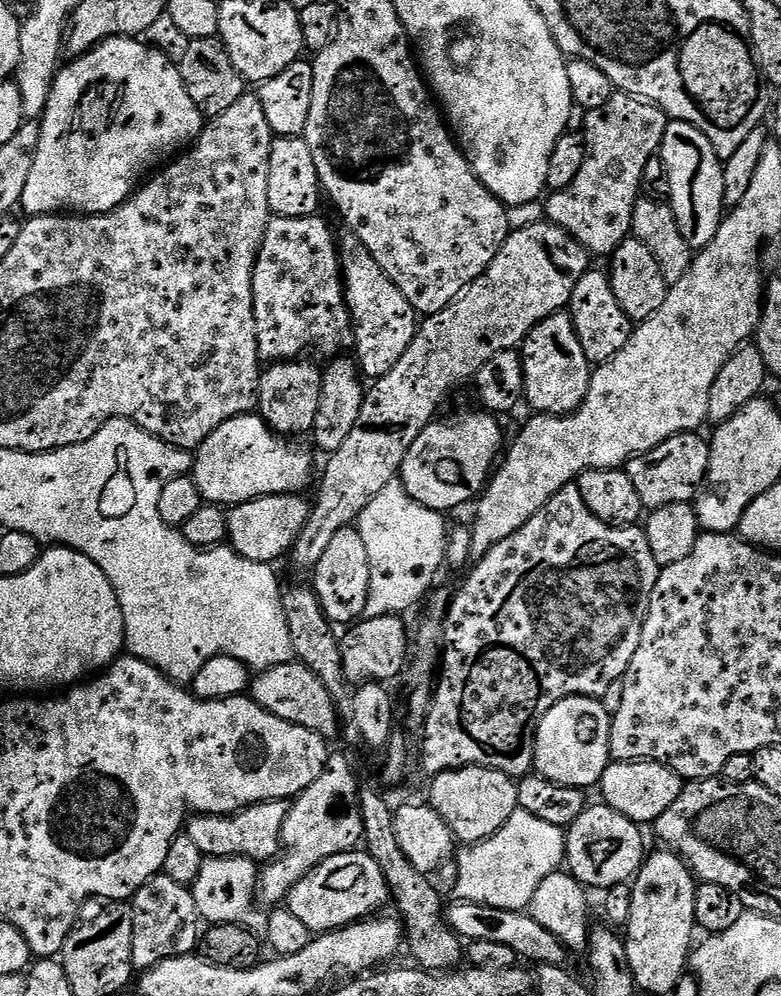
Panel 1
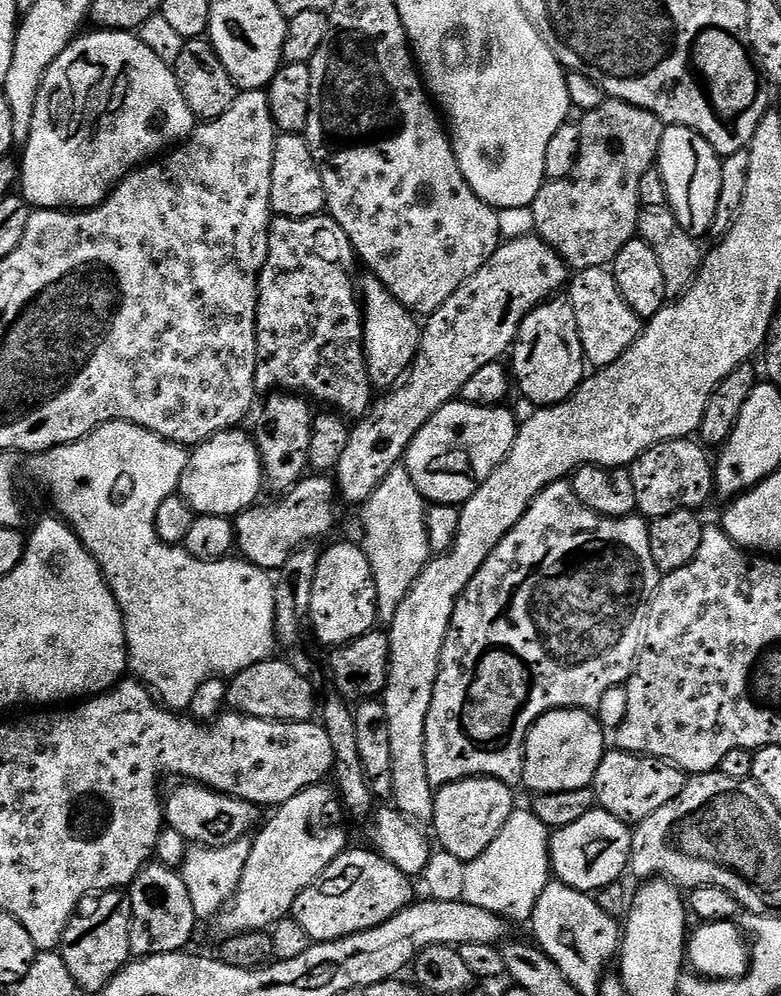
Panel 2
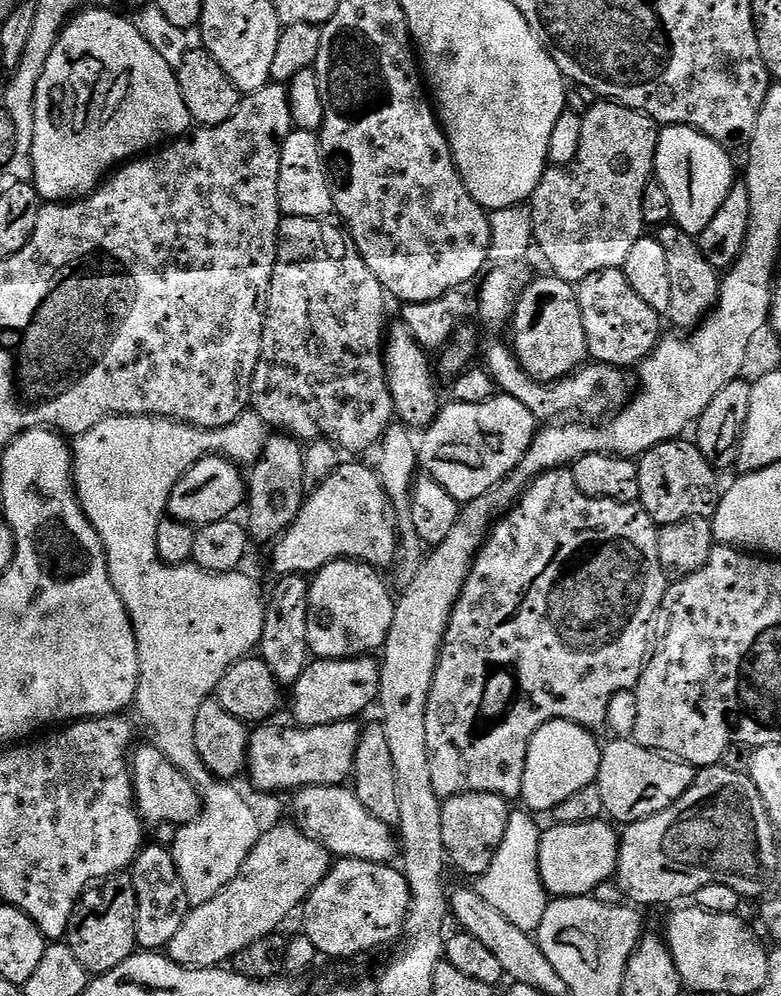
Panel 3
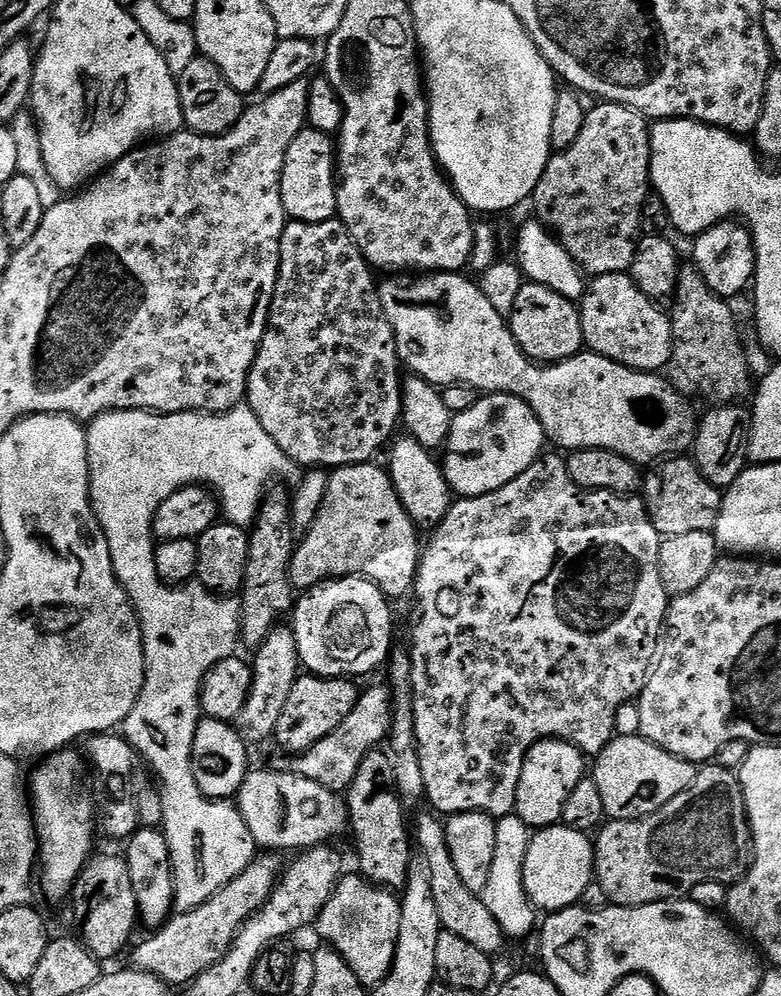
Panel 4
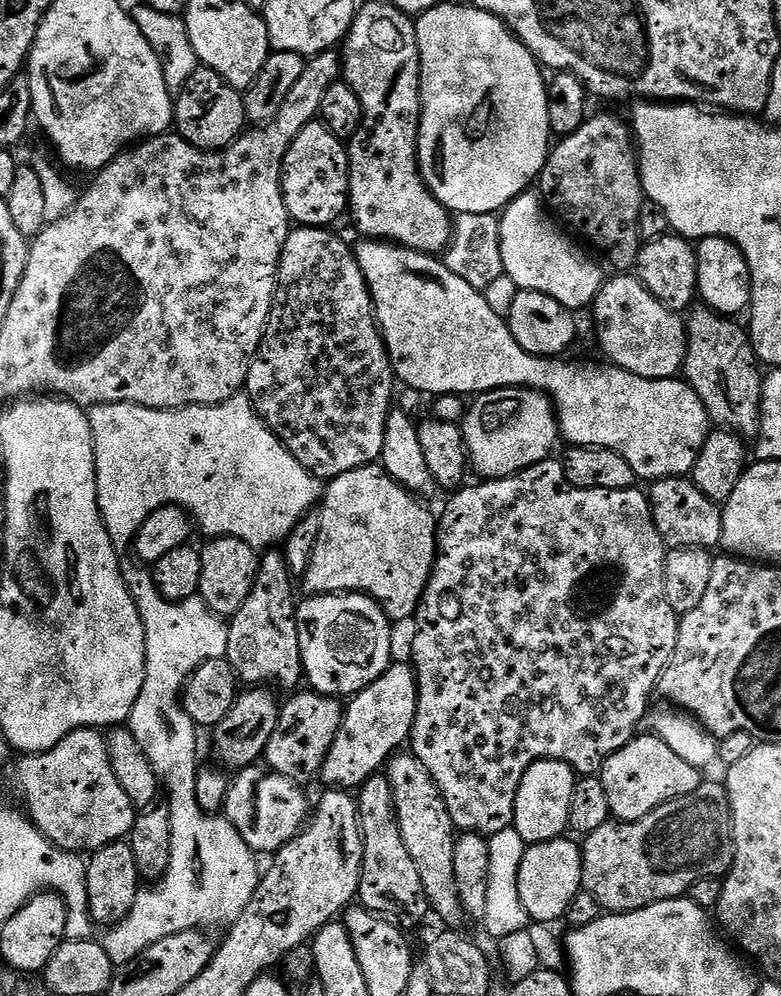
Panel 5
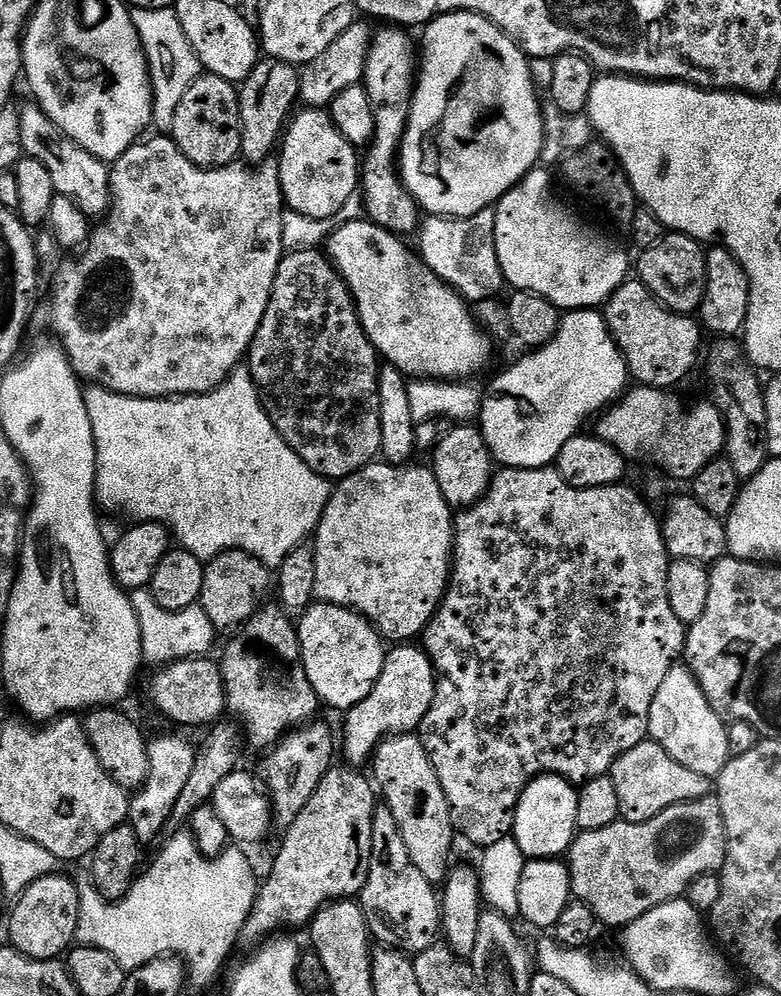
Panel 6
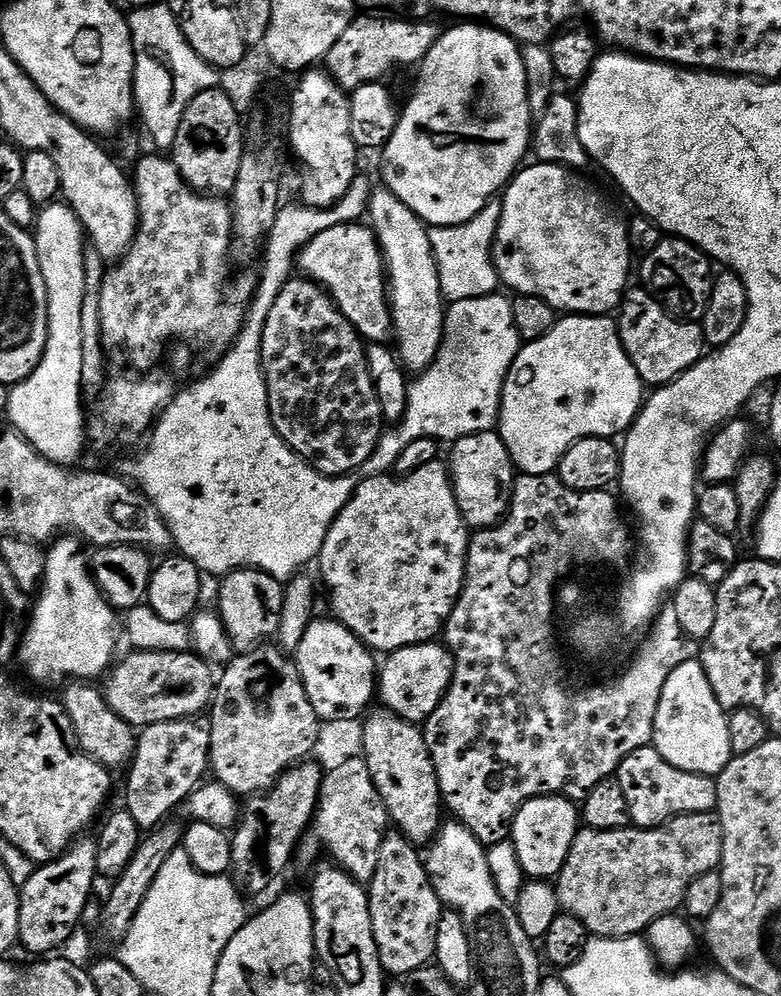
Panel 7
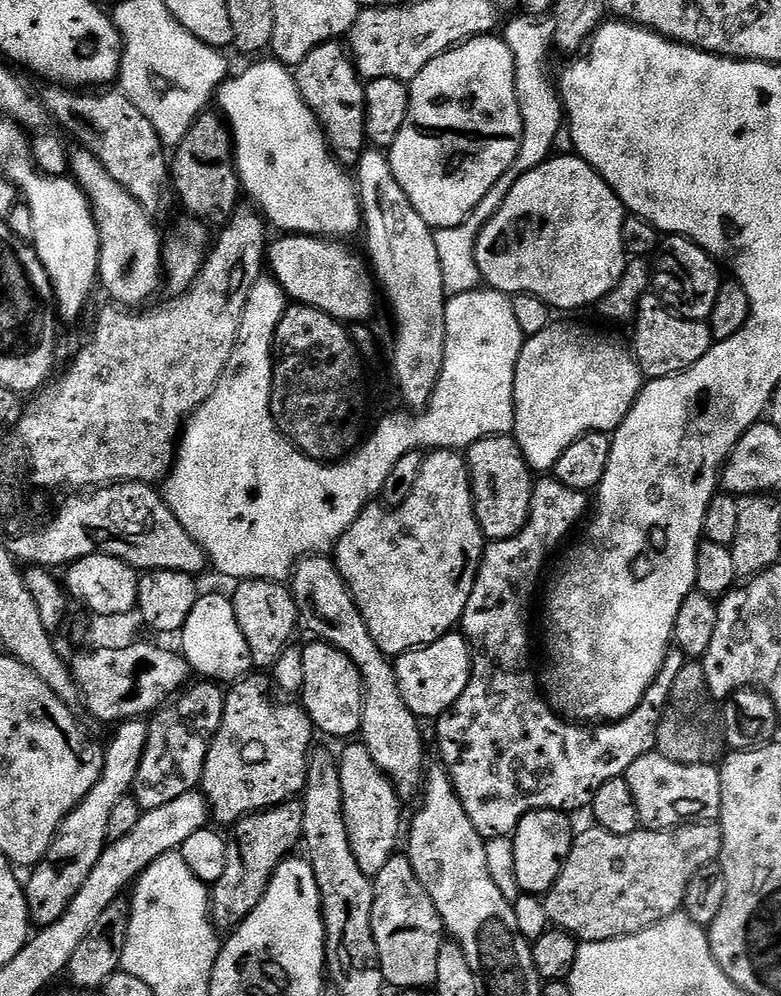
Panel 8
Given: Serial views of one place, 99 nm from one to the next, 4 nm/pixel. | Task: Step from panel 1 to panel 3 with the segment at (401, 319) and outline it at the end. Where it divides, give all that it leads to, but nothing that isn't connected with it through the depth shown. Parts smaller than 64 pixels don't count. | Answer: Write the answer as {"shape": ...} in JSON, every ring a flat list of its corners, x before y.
{"shape":[[403,322,389,327,384,345,384,374,388,378,388,389,392,395,392,407,399,423,412,430,423,430,436,421,442,407,442,399,436,393,436,384,432,381,434,364,428,361,429,353,410,334]]}

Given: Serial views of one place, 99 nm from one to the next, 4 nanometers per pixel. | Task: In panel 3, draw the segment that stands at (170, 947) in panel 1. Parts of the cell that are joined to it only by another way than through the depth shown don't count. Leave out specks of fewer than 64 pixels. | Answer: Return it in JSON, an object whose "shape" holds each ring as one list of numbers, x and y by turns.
{"shape":[[155,842,140,849,136,861,132,863,130,875,136,895,136,917,134,918,134,938,137,949,146,952,160,952,178,934,182,922,188,917,190,905,188,895,182,886,182,878,176,869,176,859,171,851]]}

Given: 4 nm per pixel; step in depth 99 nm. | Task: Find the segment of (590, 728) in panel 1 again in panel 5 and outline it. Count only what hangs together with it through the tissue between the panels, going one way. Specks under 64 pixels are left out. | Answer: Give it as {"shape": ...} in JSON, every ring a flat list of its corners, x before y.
{"shape":[[539,760,526,770,514,802,514,827,522,834,525,845,559,840,569,831,570,798,574,798,577,779,572,767,561,760]]}

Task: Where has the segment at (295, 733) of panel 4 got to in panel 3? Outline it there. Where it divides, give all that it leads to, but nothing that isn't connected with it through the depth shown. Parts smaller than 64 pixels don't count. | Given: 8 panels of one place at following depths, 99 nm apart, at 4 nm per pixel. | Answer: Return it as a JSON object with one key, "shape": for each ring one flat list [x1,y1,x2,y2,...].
{"shape":[[371,655,355,656,349,660,313,659,309,662,298,682,291,685,292,716,301,728,330,726,334,722,356,720,380,699,381,661]]}

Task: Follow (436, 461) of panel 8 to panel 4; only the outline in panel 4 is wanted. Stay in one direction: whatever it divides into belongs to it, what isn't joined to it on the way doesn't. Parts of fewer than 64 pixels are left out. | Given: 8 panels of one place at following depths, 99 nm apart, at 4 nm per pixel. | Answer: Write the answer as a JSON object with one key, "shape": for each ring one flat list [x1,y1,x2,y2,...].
{"shape":[[369,462,366,464,347,464,345,468,335,469,335,471,329,475,324,501,314,518,314,522,310,526,310,530,303,533,303,535,299,537,298,543,293,547,292,561,290,562,288,577,290,578,293,589,307,590,316,584,322,583,323,580,335,580,337,576,361,576,363,580,374,581,376,585,384,591,384,595,389,598,404,596,407,592,409,595,409,593,413,591,416,583,416,567,420,564,420,554,422,551,422,540,419,540,419,538,416,537,416,531,418,531,418,525,403,508,403,504,399,500,398,494,395,492,395,487,392,485,389,473,385,471,383,467,380,469,379,466,376,465,376,462]]}

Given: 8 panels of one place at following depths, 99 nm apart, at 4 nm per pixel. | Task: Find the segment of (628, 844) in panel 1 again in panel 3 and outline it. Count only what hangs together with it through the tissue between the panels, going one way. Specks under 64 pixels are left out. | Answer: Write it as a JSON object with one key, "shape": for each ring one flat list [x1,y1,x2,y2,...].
{"shape":[[603,819,591,820,578,826,553,823,552,829,549,832,547,829,541,835,538,866,549,897,586,896,602,882,615,877,620,853,620,836,611,823,604,823]]}

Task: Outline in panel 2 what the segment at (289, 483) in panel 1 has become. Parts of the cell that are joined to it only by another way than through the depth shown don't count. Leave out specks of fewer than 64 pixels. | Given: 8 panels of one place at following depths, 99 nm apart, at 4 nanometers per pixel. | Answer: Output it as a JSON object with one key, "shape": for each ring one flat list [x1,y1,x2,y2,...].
{"shape":[[244,430,216,432,210,439,191,449,178,494,187,501,193,512,201,516,235,518,261,499,260,487,263,489,266,481,260,449,251,435,240,431]]}

